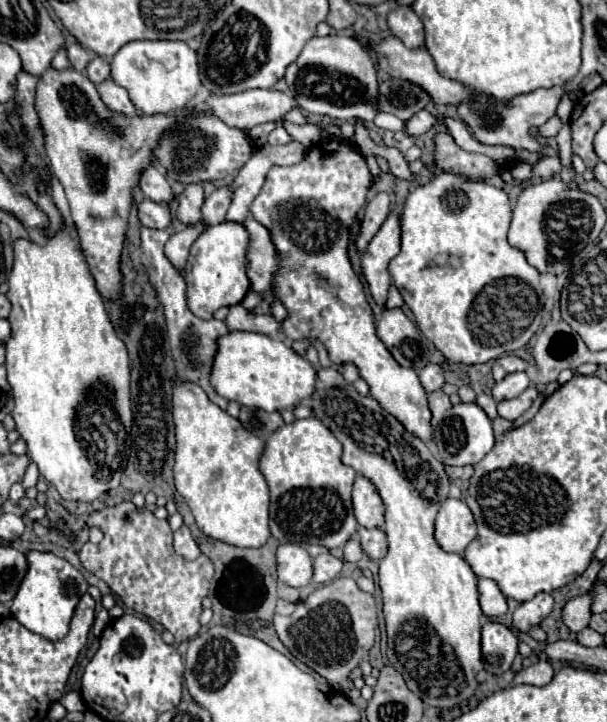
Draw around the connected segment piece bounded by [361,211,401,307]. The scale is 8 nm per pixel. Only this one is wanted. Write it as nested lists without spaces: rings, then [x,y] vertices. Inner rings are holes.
[[[391,211],[377,231],[377,235],[367,245],[367,251],[361,259],[361,275],[367,281],[369,293],[377,305],[385,305],[391,277],[387,271],[389,261],[399,253],[401,245],[401,217],[397,211]]]

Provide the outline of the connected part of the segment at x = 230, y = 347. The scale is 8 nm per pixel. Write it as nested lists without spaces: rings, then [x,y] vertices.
[[[229,331],[217,339],[211,385],[229,401],[265,411],[293,409],[301,399],[311,395],[315,389],[315,379],[315,367],[307,359],[299,357],[281,339],[253,331]]]

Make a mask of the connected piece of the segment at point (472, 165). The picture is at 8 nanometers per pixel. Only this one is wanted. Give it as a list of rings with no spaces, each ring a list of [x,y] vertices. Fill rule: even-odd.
[[[449,133],[437,135],[437,171],[455,171],[457,175],[477,179],[477,177],[489,177],[499,173],[499,165],[491,161],[487,155],[479,153],[467,153],[461,147],[455,145],[453,137]]]

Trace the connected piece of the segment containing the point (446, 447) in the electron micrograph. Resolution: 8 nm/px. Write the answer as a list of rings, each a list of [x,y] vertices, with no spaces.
[[[475,403],[453,405],[451,411],[447,411],[447,415],[443,417],[443,421],[435,427],[435,445],[437,445],[439,459],[445,465],[475,465],[495,445],[491,419],[487,419],[485,411]]]

